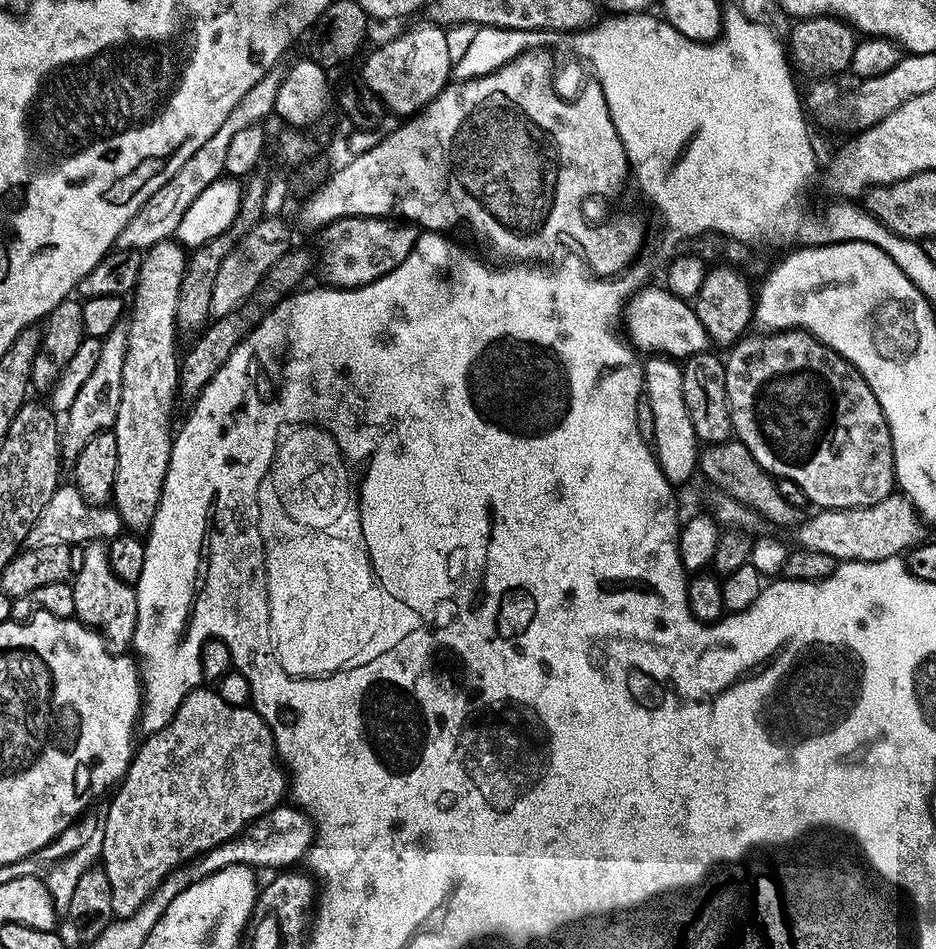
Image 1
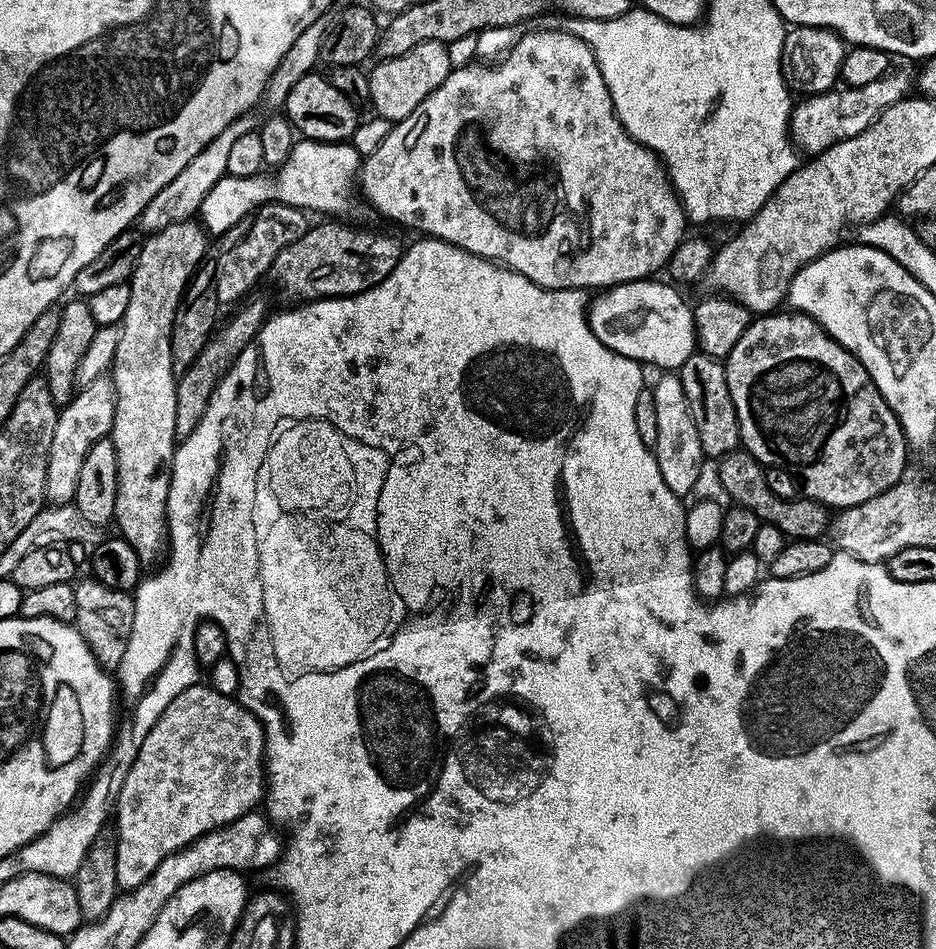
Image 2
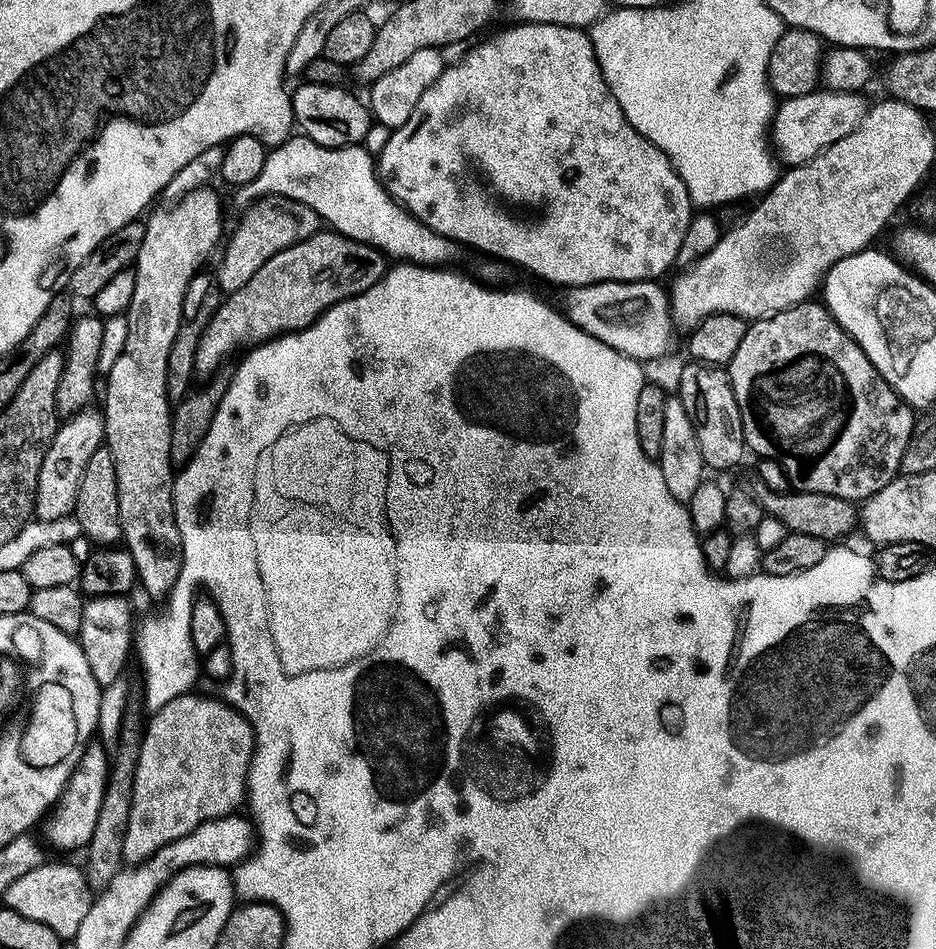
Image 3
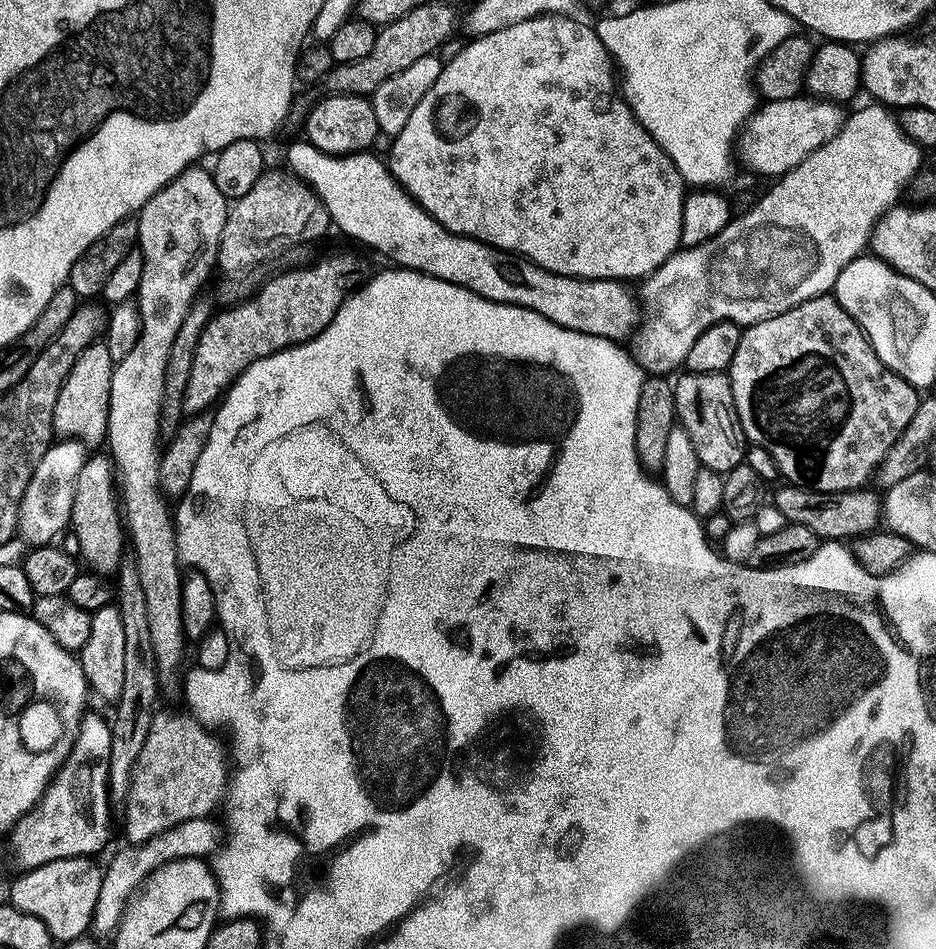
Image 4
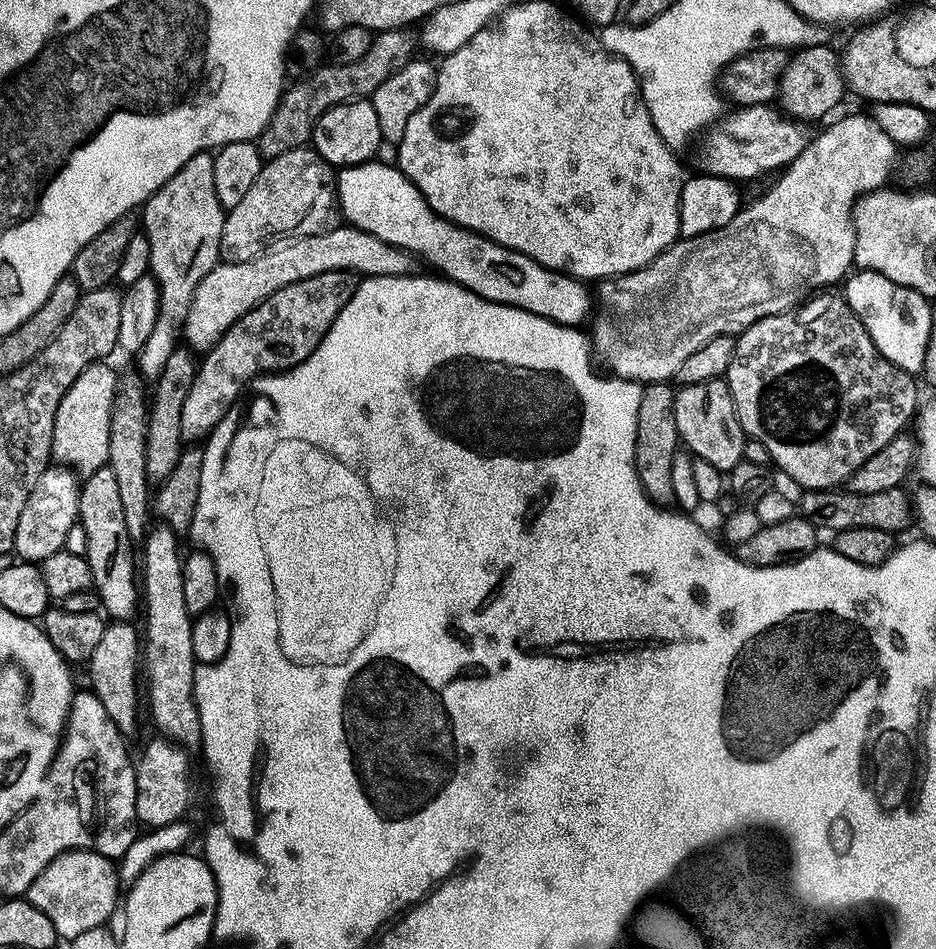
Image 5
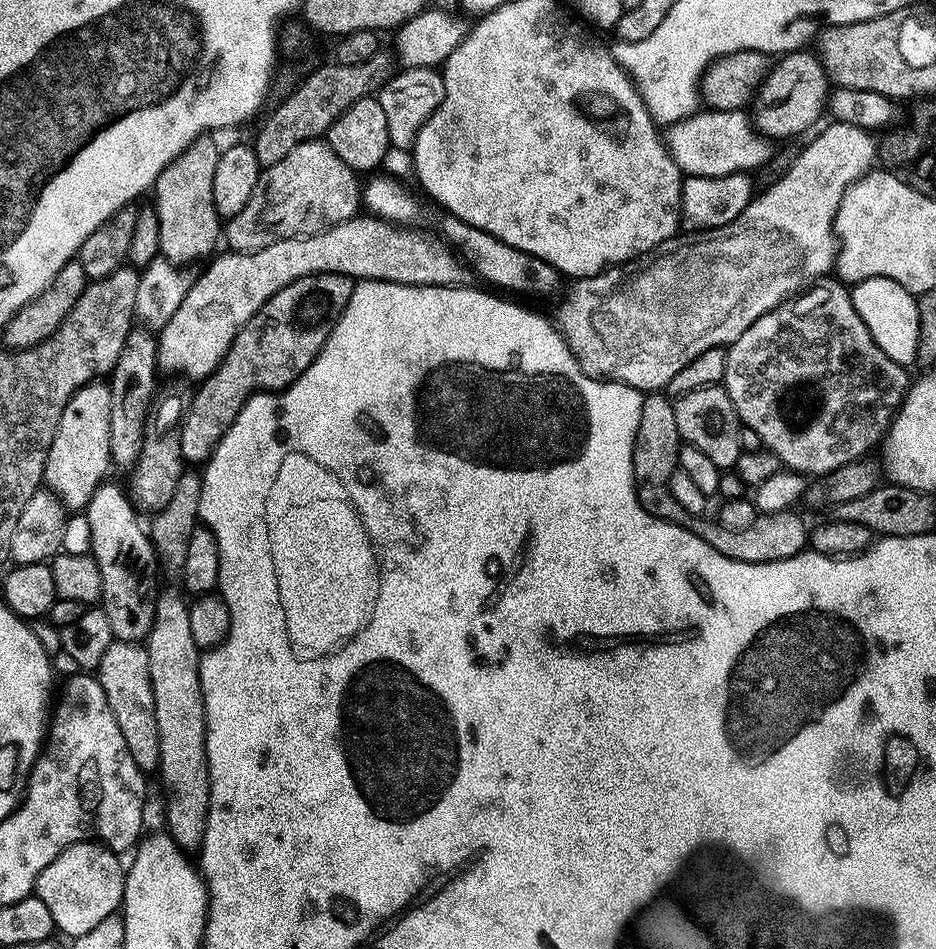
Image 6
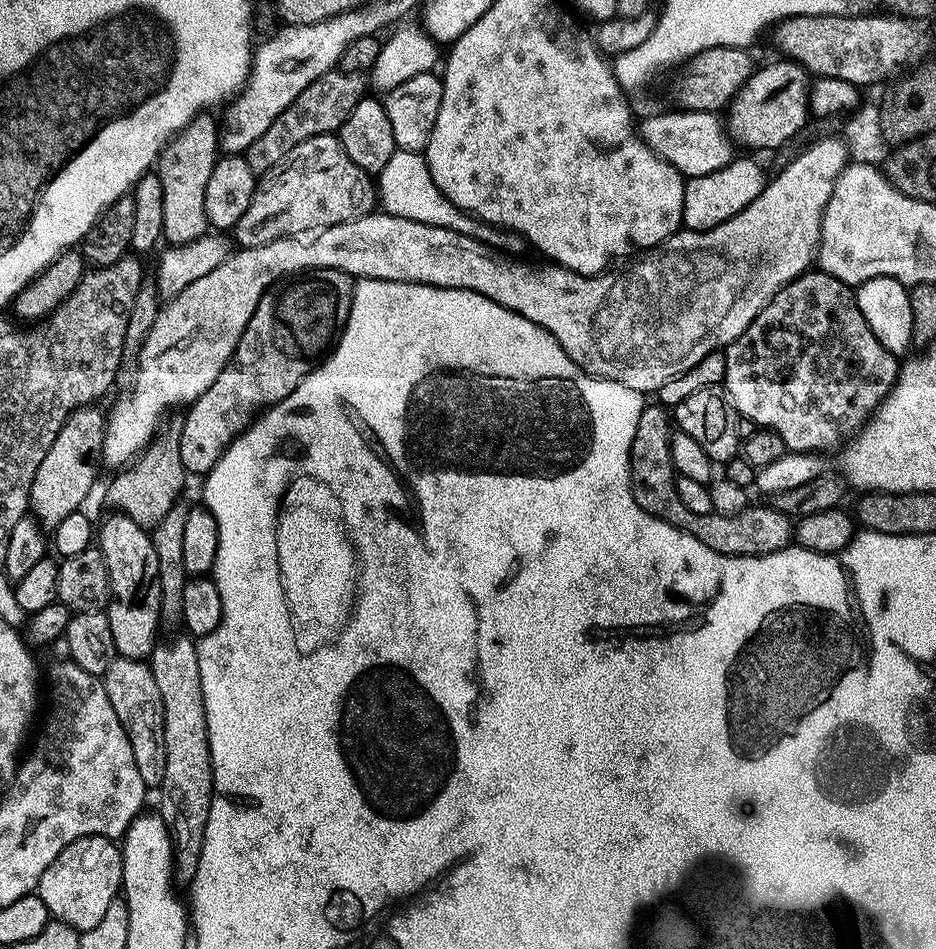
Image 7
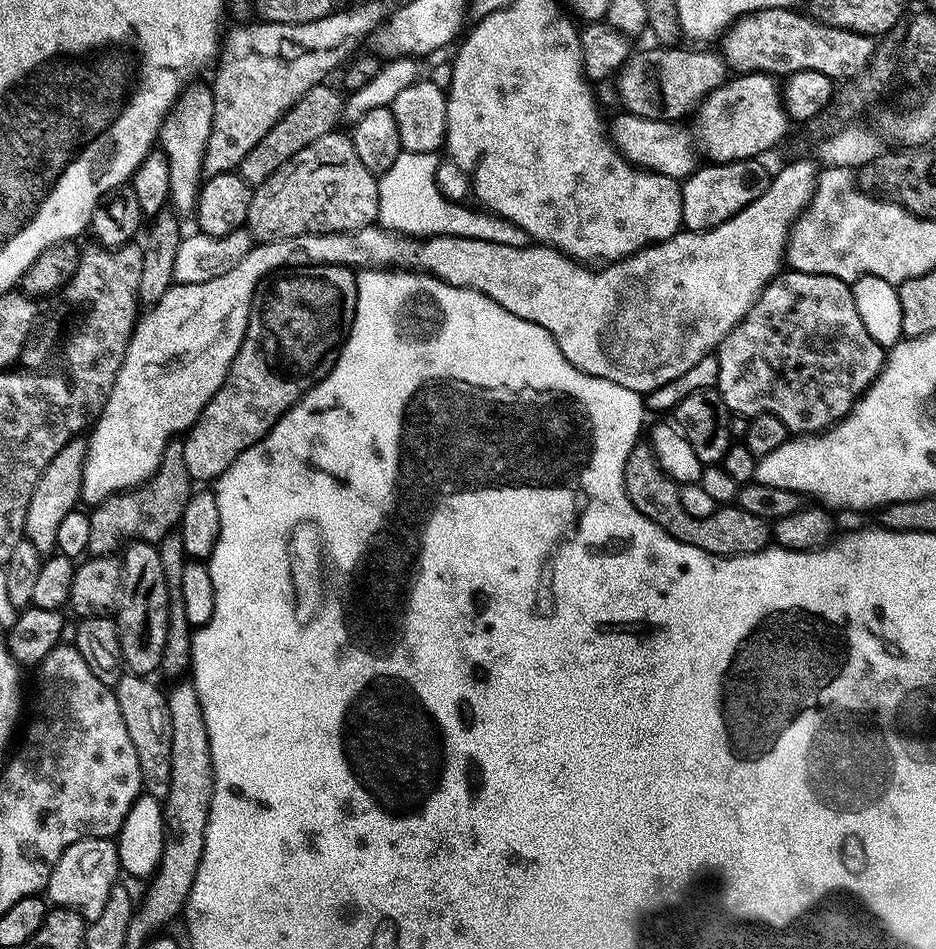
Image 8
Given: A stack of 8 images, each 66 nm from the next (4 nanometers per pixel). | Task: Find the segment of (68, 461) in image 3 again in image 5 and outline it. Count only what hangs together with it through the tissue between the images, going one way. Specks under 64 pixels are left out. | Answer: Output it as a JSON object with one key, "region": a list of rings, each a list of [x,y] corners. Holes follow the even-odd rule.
{"region":[[[63,466],[45,468],[38,482],[34,482],[34,490],[30,490],[26,506],[22,506],[22,518],[18,518],[18,530],[12,543],[15,555],[24,562],[39,562],[61,551],[67,545],[64,543],[72,527],[77,527],[79,514],[80,484],[76,473]]]}

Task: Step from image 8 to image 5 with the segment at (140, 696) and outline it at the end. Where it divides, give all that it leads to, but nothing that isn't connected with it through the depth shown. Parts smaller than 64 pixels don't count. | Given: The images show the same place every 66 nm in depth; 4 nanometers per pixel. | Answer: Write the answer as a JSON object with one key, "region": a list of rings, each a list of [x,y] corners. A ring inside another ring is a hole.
{"region":[[[112,622],[105,627],[102,639],[94,649],[94,654],[86,665],[92,679],[90,691],[106,706],[106,714],[118,726],[121,734],[129,734],[136,728],[136,664],[138,668],[138,632],[128,622]]]}

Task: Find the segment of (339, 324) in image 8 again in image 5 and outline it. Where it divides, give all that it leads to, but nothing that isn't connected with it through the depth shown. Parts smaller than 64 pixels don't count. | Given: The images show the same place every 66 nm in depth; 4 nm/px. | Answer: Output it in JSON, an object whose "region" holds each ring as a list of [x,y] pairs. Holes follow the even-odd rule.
{"region":[[[327,272],[282,286],[254,310],[250,310],[234,326],[221,334],[218,342],[203,353],[197,363],[194,382],[182,405],[182,438],[200,442],[212,435],[226,413],[237,407],[240,391],[247,389],[257,376],[285,372],[301,364],[322,342],[334,318],[356,293],[357,273]]]}

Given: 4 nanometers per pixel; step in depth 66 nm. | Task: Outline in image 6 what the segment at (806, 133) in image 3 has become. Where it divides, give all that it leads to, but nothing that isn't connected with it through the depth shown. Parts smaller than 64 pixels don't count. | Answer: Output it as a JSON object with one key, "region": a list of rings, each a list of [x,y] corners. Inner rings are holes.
{"region":[[[697,110],[685,120],[667,125],[666,143],[685,177],[725,176],[735,172],[752,174],[774,153],[773,141],[760,133],[752,123],[751,115],[744,110]]]}

